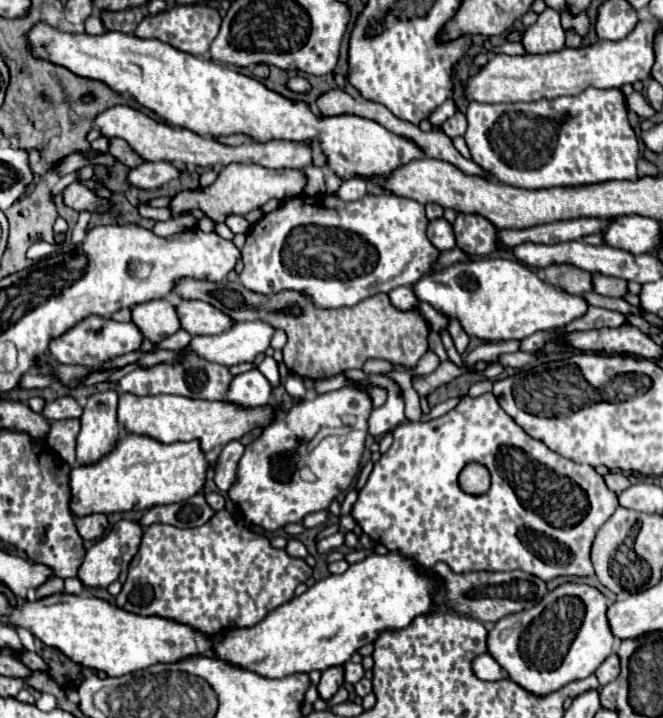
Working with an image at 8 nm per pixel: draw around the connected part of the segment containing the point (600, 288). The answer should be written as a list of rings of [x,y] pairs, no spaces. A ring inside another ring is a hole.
[[[592,275],[594,283],[594,293],[606,295],[606,297],[624,297],[626,293],[626,281],[618,277],[608,277],[608,275]]]

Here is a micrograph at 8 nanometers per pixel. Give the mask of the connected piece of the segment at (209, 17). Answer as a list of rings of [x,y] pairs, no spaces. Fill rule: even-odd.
[[[176,5],[166,9],[164,13],[158,13],[154,17],[144,17],[134,35],[142,39],[158,39],[162,43],[168,43],[184,53],[190,55],[206,55],[210,49],[210,43],[218,35],[218,29],[222,23],[222,18],[216,7],[208,5]]]

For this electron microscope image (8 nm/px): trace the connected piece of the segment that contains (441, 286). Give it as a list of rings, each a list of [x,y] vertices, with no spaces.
[[[482,259],[456,263],[452,267],[424,275],[414,293],[420,301],[432,303],[440,313],[456,317],[470,337],[486,341],[524,339],[542,329],[558,329],[584,317],[588,301],[544,283],[526,265],[510,259]]]

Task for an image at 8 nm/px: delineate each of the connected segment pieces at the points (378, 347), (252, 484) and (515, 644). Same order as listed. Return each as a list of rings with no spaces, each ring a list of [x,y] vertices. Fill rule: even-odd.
[[[184,279],[176,285],[176,293],[184,299],[202,299],[232,321],[266,321],[268,325],[286,331],[288,341],[282,349],[284,363],[290,373],[308,379],[326,379],[348,369],[360,369],[368,359],[386,359],[414,367],[418,359],[428,351],[430,327],[418,307],[400,311],[390,303],[388,293],[378,293],[352,307],[322,309],[316,307],[312,297],[298,291],[280,291],[274,295],[262,295],[242,287],[242,283],[212,283]]]
[[[342,387],[338,391],[308,397],[296,403],[288,415],[278,417],[270,427],[266,427],[262,435],[246,447],[238,463],[238,479],[228,491],[230,499],[242,509],[246,523],[262,527],[266,531],[276,531],[286,523],[300,523],[308,513],[328,509],[332,499],[350,487],[350,483],[354,481],[360,469],[364,439],[368,435],[370,411],[372,411],[372,403],[364,391]],[[302,465],[310,467],[310,471],[316,477],[314,481],[304,481],[300,477]]]
[[[566,581],[558,585],[554,591],[548,591],[528,611],[518,611],[496,621],[486,637],[488,653],[508,671],[510,679],[516,681],[520,687],[524,687],[534,695],[548,695],[550,691],[556,691],[558,687],[570,681],[592,675],[602,665],[602,661],[612,653],[614,635],[612,635],[606,611],[608,611],[606,597],[596,587],[586,583]]]

